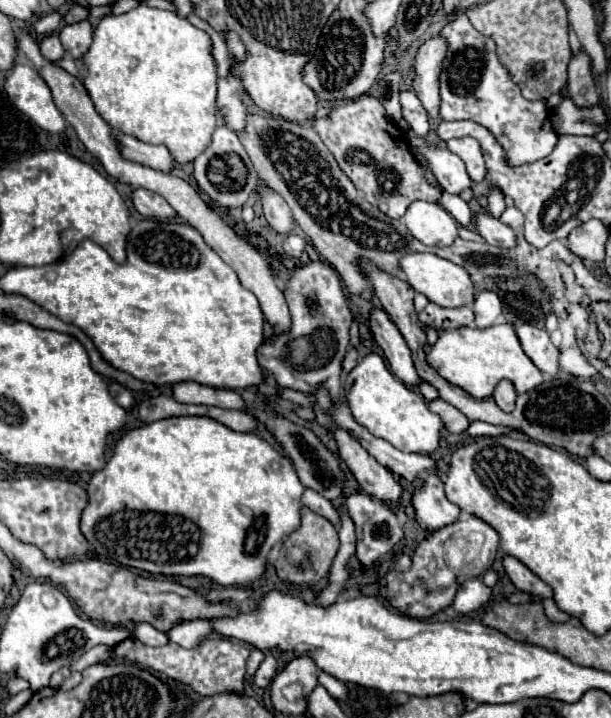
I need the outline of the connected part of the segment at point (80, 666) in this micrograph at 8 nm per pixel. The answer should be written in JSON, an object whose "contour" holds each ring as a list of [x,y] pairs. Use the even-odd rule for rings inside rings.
{"contour":[[[97,645],[97,647],[89,649],[79,661],[75,661],[75,663],[71,665],[71,669],[73,669],[73,671],[83,671],[83,669],[87,669],[89,665],[109,661],[111,655],[113,655],[113,649],[111,649],[109,645]]]}

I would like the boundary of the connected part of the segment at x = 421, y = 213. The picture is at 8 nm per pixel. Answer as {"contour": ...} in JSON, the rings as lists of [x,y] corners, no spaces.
{"contour":[[[415,201],[409,205],[403,221],[409,233],[425,245],[447,247],[459,237],[457,221],[439,203]]]}

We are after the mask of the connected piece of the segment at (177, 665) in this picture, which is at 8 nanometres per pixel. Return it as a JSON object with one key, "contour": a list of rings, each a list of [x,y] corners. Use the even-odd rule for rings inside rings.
{"contour":[[[129,637],[121,641],[119,645],[115,645],[115,653],[127,661],[145,665],[153,671],[161,671],[169,679],[189,685],[195,693],[217,695],[225,691],[243,691],[245,659],[251,653],[251,649],[247,645],[231,643],[229,639],[221,639],[221,637],[207,639],[195,649],[183,649],[181,645],[175,645],[175,643],[167,643],[165,647],[151,647],[151,645],[143,645],[141,641],[135,641],[133,637]],[[169,651],[171,651],[171,657],[169,657]]]}

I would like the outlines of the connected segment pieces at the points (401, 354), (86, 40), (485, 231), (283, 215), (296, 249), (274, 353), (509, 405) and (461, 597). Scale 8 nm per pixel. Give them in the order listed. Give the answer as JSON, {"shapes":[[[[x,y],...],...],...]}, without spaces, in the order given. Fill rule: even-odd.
{"shapes":[[[[373,309],[371,317],[369,317],[369,325],[371,325],[371,333],[373,333],[375,343],[383,349],[383,353],[385,353],[389,365],[391,365],[391,371],[403,383],[417,385],[419,375],[413,367],[411,351],[409,351],[405,339],[401,337],[399,329],[391,321],[391,317],[383,309]]],[[[83,19],[83,21],[77,21],[77,23],[65,25],[61,29],[59,37],[61,37],[63,47],[79,61],[83,57],[83,53],[87,53],[89,45],[91,45],[91,33],[93,33],[93,29],[91,29],[89,19]]],[[[475,213],[473,225],[477,233],[491,245],[497,247],[513,247],[515,245],[515,233],[511,227],[503,225],[499,219],[491,217],[491,213]]],[[[263,185],[259,187],[259,191],[263,193],[263,213],[267,223],[277,231],[277,233],[291,233],[297,225],[295,225],[295,217],[291,217],[291,209],[289,205],[283,201],[283,197],[279,197],[277,193],[265,189]]],[[[295,233],[287,235],[285,241],[283,241],[283,249],[285,249],[285,253],[287,253],[289,257],[293,257],[293,259],[299,259],[299,257],[301,257],[303,247],[305,247],[305,239],[301,239],[301,237],[295,235]]],[[[311,261],[303,267],[297,267],[295,275],[285,285],[285,299],[287,299],[287,305],[289,305],[289,311],[291,311],[291,317],[293,317],[291,333],[289,335],[279,335],[273,343],[263,343],[259,353],[257,353],[259,355],[259,365],[267,373],[271,373],[281,387],[291,387],[291,389],[297,389],[297,391],[311,393],[319,385],[325,385],[331,393],[331,399],[337,401],[339,395],[341,395],[341,383],[339,383],[341,361],[343,361],[343,355],[345,355],[347,345],[349,345],[349,327],[351,327],[351,321],[353,321],[353,315],[349,311],[347,297],[343,293],[341,279],[339,279],[337,271],[333,267],[329,267],[327,263],[319,263],[319,261],[317,263]],[[307,297],[311,297],[319,303],[317,315],[311,315],[311,311],[307,309],[307,305],[305,305]]],[[[505,379],[499,381],[499,385],[495,387],[495,393],[493,393],[493,399],[495,399],[495,403],[499,405],[499,409],[505,411],[505,413],[513,411],[513,407],[515,407],[515,397],[517,397],[517,393],[515,393],[511,381],[505,381]]],[[[467,579],[459,589],[453,601],[457,601],[457,613],[471,613],[479,609],[491,595],[491,589],[479,579]]]]}

